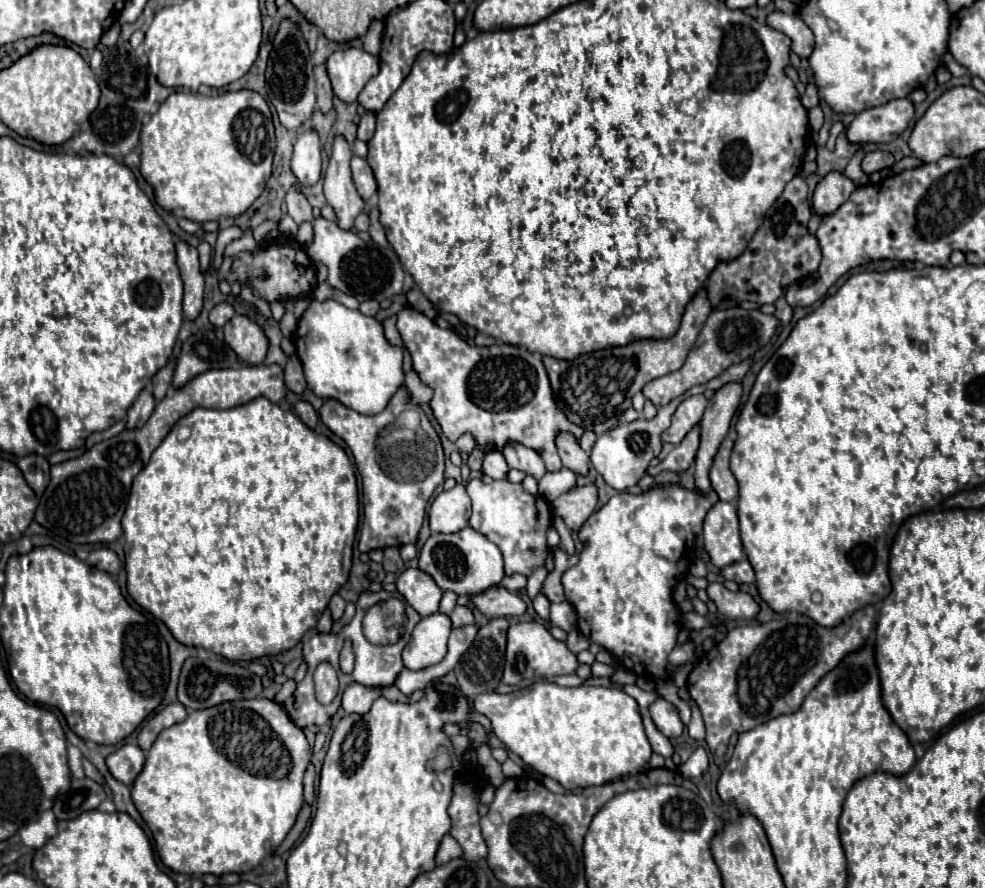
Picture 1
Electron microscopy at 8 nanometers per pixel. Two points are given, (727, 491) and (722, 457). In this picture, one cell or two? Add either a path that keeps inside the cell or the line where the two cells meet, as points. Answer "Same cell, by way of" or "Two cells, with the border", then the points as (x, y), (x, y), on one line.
Same cell, by way of (724, 474)

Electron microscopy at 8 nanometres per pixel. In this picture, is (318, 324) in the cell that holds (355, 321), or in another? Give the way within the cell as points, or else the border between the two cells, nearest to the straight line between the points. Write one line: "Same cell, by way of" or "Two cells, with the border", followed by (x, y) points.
Same cell, by way of (337, 321)

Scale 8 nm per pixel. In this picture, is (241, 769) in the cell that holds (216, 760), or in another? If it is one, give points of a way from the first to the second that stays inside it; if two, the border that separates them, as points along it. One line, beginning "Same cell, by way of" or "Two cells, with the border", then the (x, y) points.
Same cell, by way of (229, 767)

